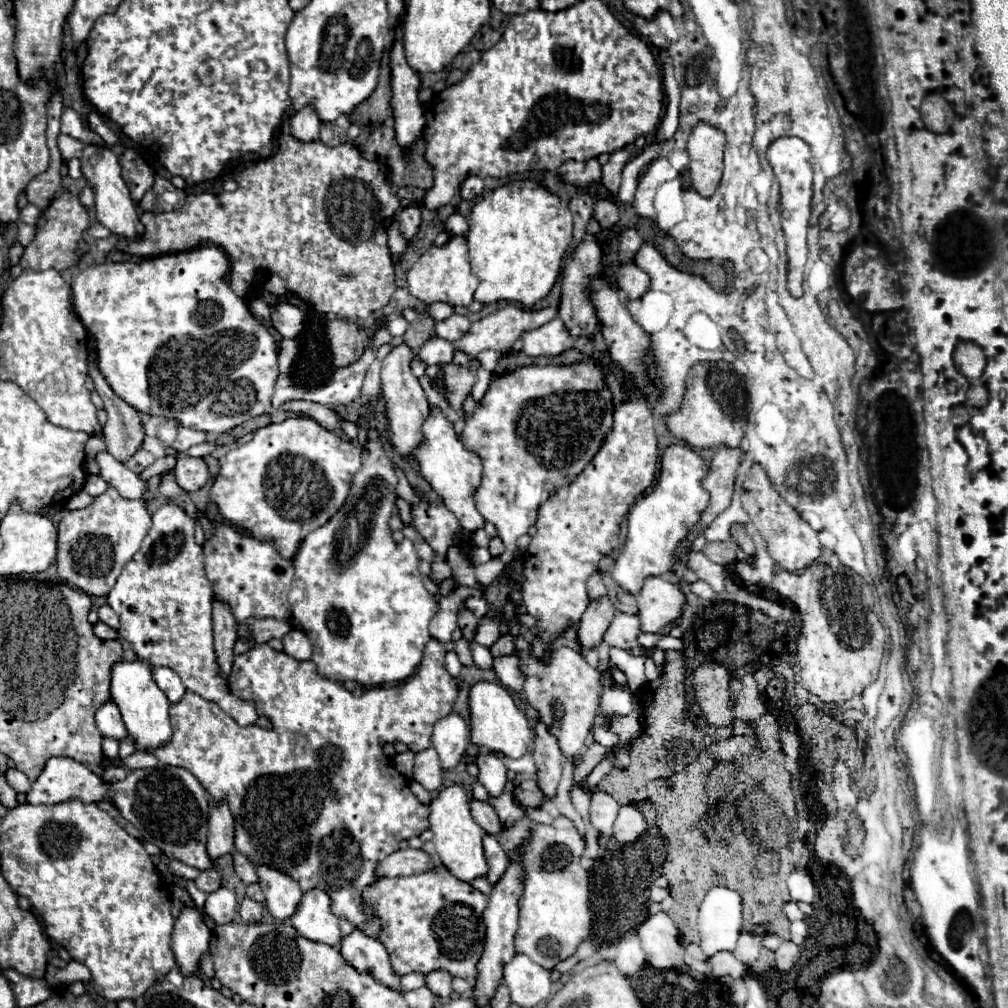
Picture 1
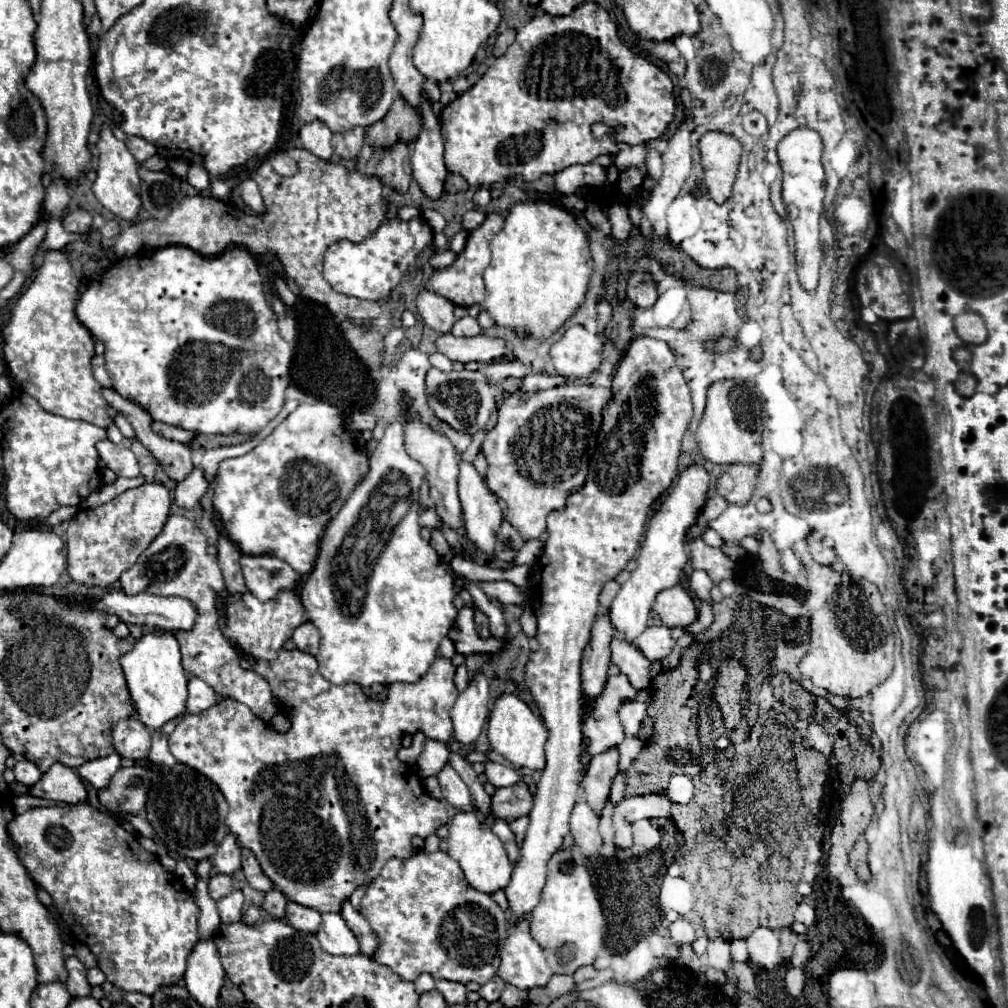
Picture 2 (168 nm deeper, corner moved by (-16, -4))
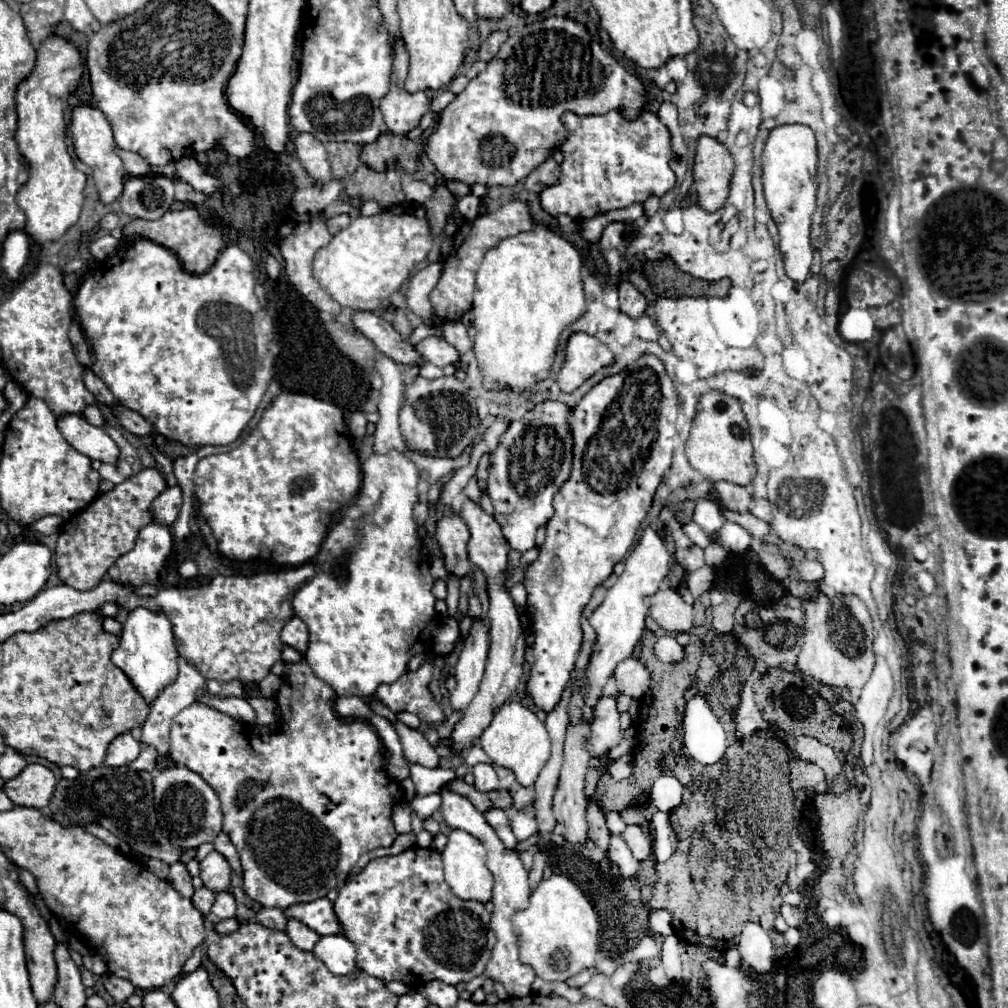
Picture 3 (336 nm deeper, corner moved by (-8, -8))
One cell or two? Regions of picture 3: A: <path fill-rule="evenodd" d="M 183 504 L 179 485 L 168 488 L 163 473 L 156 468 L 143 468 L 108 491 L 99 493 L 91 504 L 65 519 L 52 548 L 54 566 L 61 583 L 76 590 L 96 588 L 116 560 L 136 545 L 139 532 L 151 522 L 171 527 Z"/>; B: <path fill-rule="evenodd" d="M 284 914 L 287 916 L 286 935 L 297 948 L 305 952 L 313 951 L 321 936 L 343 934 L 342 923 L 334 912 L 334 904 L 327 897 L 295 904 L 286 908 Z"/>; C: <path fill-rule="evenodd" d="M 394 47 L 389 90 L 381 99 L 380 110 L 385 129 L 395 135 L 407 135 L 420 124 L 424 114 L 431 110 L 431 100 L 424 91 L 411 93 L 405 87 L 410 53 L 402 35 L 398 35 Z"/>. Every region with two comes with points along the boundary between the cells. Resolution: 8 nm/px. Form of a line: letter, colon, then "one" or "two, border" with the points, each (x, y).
A: two, border (167, 487), (151, 502), (150, 508), (155, 520)
B: two, border (287, 918), (299, 919), (321, 935)
C: one

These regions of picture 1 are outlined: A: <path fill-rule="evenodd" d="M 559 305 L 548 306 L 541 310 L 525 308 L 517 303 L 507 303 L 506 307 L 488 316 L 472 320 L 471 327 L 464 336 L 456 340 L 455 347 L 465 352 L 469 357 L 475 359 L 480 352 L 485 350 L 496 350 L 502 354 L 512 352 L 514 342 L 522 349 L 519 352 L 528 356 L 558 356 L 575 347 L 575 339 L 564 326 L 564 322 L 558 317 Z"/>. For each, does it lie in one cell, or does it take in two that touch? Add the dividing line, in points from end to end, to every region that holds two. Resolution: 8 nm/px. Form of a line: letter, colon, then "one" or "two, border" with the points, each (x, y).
A: two, border (557, 317), (553, 317), (538, 327), (529, 329), (518, 339), (519, 341)

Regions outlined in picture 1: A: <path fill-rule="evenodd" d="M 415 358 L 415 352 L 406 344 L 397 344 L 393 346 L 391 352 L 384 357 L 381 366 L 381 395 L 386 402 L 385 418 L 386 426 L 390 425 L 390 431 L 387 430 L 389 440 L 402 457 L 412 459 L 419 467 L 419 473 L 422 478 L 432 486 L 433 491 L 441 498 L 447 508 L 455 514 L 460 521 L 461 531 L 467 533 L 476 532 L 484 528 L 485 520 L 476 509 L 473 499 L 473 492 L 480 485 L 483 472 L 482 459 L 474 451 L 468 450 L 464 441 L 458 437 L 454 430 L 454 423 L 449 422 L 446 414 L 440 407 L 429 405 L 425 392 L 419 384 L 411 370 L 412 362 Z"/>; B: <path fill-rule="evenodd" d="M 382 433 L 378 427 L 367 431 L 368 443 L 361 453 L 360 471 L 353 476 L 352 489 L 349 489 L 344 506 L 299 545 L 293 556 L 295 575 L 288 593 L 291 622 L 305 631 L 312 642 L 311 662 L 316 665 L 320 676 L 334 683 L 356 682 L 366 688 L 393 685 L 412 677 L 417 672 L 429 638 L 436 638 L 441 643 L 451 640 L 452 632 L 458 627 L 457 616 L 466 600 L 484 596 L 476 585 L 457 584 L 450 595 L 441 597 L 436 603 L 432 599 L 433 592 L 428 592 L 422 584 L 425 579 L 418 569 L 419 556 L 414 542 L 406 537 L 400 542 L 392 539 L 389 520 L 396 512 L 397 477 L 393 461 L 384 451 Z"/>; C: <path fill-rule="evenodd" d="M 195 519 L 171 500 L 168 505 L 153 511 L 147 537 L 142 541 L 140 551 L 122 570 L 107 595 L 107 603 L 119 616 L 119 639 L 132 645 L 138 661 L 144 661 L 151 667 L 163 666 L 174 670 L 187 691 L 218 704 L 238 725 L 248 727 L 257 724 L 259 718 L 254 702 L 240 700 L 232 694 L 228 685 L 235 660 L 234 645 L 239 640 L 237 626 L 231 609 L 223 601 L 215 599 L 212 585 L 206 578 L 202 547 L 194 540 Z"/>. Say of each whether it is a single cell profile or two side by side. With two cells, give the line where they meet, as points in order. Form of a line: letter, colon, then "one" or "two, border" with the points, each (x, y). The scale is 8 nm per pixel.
A: two, border (430, 405), (429, 413), (420, 427), (421, 441), (411, 450), (410, 456), (412, 458)
B: two, border (439, 603), (436, 613), (428, 624), (428, 631), (431, 637)
C: two, border (214, 598), (211, 616), (213, 652), (219, 673), (227, 682)

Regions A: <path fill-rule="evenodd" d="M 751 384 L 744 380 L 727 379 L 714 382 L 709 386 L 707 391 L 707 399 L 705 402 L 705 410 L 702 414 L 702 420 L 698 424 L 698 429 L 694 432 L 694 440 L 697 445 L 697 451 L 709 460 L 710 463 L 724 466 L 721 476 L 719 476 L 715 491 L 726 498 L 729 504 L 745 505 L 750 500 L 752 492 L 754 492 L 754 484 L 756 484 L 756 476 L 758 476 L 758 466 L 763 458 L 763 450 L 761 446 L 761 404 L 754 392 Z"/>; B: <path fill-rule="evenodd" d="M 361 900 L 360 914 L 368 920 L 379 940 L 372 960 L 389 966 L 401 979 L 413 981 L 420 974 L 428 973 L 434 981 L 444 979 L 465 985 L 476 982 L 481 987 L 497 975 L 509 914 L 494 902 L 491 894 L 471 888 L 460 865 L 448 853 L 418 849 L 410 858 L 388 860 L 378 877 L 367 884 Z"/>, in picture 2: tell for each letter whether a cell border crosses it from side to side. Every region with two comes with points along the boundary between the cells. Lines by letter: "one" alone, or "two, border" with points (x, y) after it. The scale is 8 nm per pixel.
A: two, border (724, 466), (732, 463), (755, 466)
B: one

